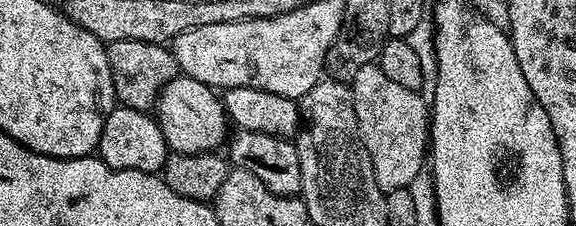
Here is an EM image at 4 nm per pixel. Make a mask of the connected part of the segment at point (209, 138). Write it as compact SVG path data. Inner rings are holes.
M178 74L175 79L168 81L160 93L156 104L156 118L160 129L164 133L167 148L174 153L204 153L205 151L217 152L218 146L225 144L228 139L228 120L226 110L222 104L219 92L215 88L204 85L187 75Z

